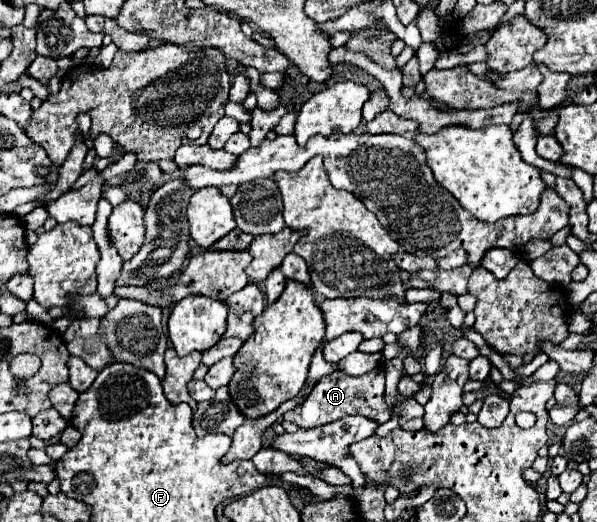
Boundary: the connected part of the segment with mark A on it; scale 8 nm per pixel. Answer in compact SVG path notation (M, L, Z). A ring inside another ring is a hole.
M383 365L375 367L373 371L369 371L361 377L353 377L343 371L335 371L335 373L321 377L317 381L315 389L311 391L311 395L301 405L287 411L283 415L283 419L295 423L301 429L315 429L319 425L327 425L327 423L337 421L347 415L363 415L377 423L385 423L391 419L391 411L385 403L385 369L383 369Z

